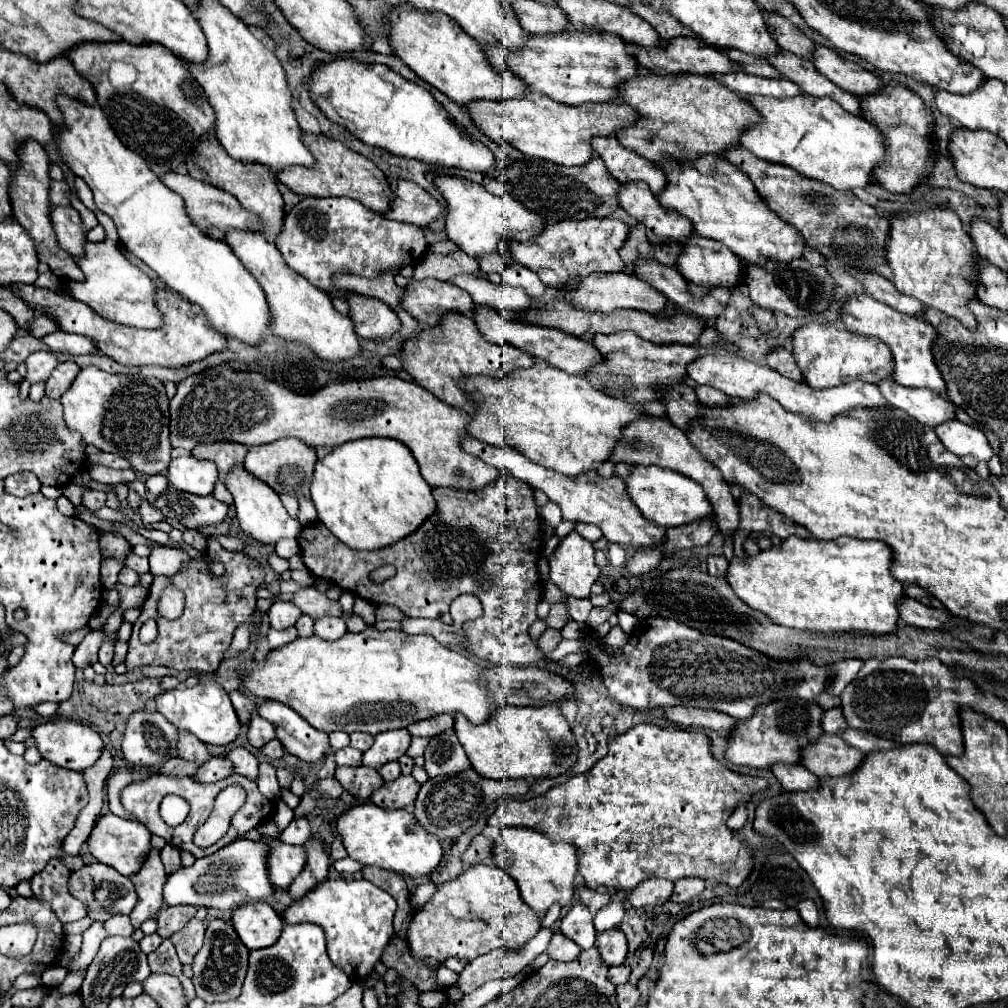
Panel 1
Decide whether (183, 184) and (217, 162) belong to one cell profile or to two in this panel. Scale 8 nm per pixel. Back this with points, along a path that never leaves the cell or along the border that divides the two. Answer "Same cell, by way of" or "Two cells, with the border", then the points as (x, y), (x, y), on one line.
Two cells, with the border (185, 171), (192, 178), (196, 178), (196, 180), (208, 182), (208, 184), (224, 190), (224, 192), (229, 192), (246, 209)

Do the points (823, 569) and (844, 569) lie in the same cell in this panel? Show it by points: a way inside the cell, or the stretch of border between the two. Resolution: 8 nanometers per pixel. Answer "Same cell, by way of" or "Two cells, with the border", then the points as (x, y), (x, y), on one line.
Same cell, by way of (833, 567)

